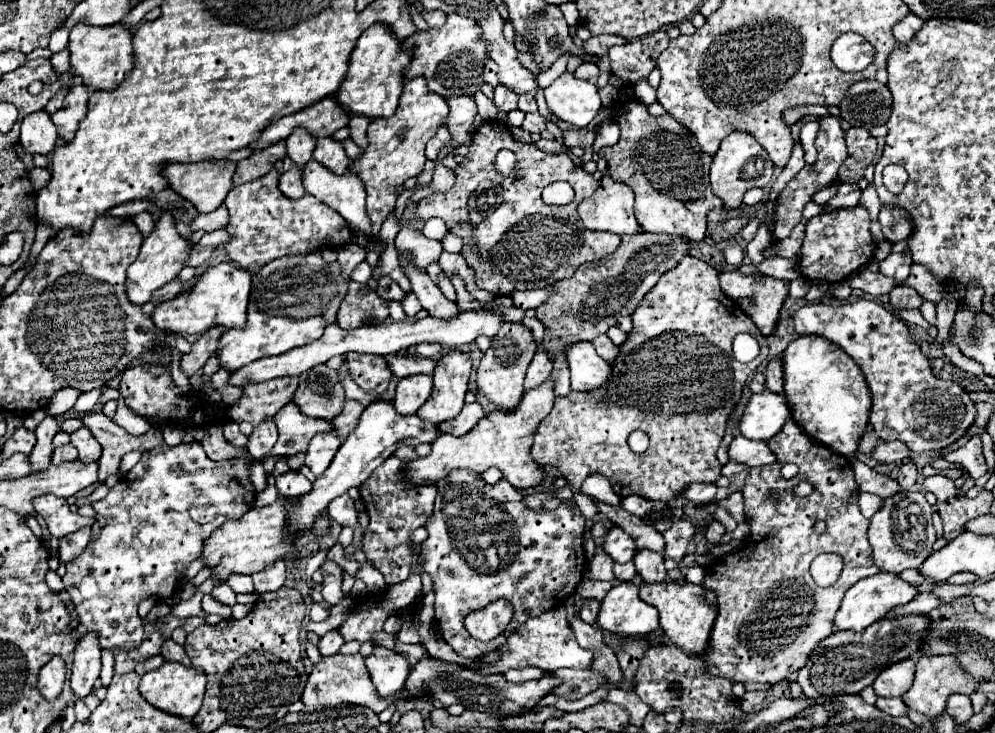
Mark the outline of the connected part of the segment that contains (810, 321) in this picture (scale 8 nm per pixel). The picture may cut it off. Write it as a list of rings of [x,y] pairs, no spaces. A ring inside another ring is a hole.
[[[860,298],[860,300],[850,302],[850,304],[838,304],[838,306],[834,306],[834,304],[820,304],[820,302],[818,302],[818,304],[804,304],[802,308],[798,308],[798,310],[792,314],[792,322],[794,322],[794,328],[796,328],[798,334],[816,334],[816,336],[824,336],[826,340],[838,344],[838,346],[860,366],[860,370],[864,372],[866,384],[868,384],[870,394],[872,394],[872,410],[870,410],[870,428],[872,428],[872,431],[866,433],[860,440],[858,451],[862,452],[862,454],[870,456],[870,452],[873,450],[873,441],[878,440],[878,438],[884,438],[884,440],[902,440],[912,452],[934,452],[934,450],[940,450],[940,448],[952,444],[954,440],[958,440],[958,438],[972,426],[972,422],[974,422],[974,418],[976,418],[976,408],[974,408],[974,402],[968,398],[968,392],[966,392],[958,382],[942,380],[942,378],[938,378],[938,376],[934,376],[934,374],[930,372],[928,358],[920,352],[920,346],[912,340],[912,334],[910,334],[908,326],[904,324],[904,320],[902,320],[896,312],[890,312],[890,310],[888,310],[886,306],[882,306],[880,302],[872,302],[872,300]]]

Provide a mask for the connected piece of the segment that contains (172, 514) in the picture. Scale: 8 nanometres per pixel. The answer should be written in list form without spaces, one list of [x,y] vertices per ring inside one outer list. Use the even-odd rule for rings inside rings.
[[[200,442],[178,446],[162,444],[156,450],[144,452],[140,462],[118,480],[110,494],[92,504],[96,514],[100,514],[106,524],[100,528],[96,542],[90,542],[80,558],[74,558],[74,562],[68,562],[66,566],[66,574],[62,580],[80,616],[80,624],[76,628],[78,634],[84,636],[90,630],[96,630],[100,636],[100,646],[114,652],[120,648],[128,650],[138,646],[144,638],[142,620],[138,618],[138,604],[150,596],[156,596],[160,600],[170,598],[174,590],[178,590],[182,570],[202,554],[204,542],[210,538],[210,534],[220,528],[224,520],[242,518],[254,506],[252,496],[254,492],[248,478],[246,462],[214,462],[204,454]],[[198,496],[212,496],[214,502],[210,504],[218,510],[218,514],[206,524],[198,524],[190,516],[190,506],[198,500]]]

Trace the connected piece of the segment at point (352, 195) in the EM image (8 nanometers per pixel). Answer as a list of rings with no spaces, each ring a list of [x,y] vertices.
[[[310,160],[303,166],[304,172],[304,188],[308,194],[322,200],[324,204],[328,204],[332,210],[336,210],[338,214],[342,214],[342,218],[350,224],[352,230],[362,232],[362,234],[372,234],[372,222],[368,222],[368,214],[366,214],[366,190],[364,184],[360,182],[360,178],[356,178],[356,174],[352,174],[352,170],[348,168],[344,174],[333,174],[328,168],[322,166],[315,160]]]

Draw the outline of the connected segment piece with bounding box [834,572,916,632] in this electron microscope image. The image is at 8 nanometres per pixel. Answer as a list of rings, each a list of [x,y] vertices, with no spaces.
[[[880,572],[876,576],[868,576],[860,582],[856,582],[854,586],[848,588],[848,592],[844,594],[844,600],[834,616],[834,626],[836,630],[854,630],[854,632],[862,632],[866,626],[870,626],[872,622],[884,618],[884,614],[898,606],[898,604],[906,604],[916,596],[916,588],[910,586],[908,582],[904,582],[898,574],[892,572]]]

